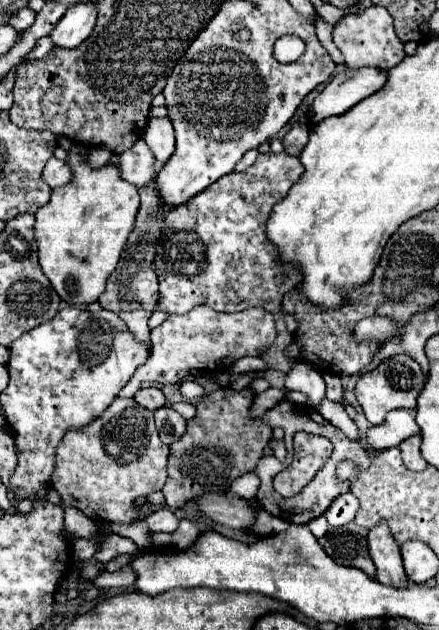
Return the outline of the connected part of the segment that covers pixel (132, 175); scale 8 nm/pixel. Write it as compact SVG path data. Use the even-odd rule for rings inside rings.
M139 140L131 150L119 154L119 170L127 182L135 186L147 186L157 174L155 156L149 146Z

